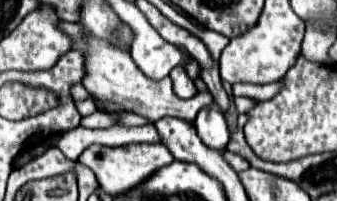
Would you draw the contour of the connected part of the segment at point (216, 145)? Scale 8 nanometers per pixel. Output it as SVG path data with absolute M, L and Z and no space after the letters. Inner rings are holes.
M212 102L210 106L202 108L196 116L196 130L200 140L206 146L212 146L214 150L224 150L228 140L230 140L230 132L226 128L226 120L224 120L224 112L220 110L220 106L216 102Z

